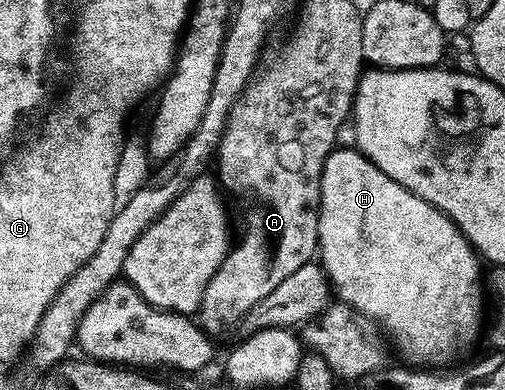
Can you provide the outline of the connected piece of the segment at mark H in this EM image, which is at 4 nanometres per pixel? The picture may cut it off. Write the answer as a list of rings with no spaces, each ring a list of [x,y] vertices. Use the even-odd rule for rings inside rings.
[[[336,147],[326,156],[326,162],[322,168],[322,182],[320,183],[320,207],[318,208],[318,252],[317,260],[320,262],[322,270],[326,273],[326,280],[330,282],[333,296],[341,304],[348,306],[355,313],[361,315],[367,322],[373,323],[383,334],[394,340],[394,345],[398,348],[398,353],[403,357],[403,362],[414,367],[446,367],[458,349],[466,349],[478,337],[478,332],[482,329],[482,269],[480,258],[470,245],[470,240],[456,227],[456,223],[448,215],[444,215],[432,203],[412,195],[396,179],[388,179],[376,163],[372,163],[357,148],[342,149]]]

